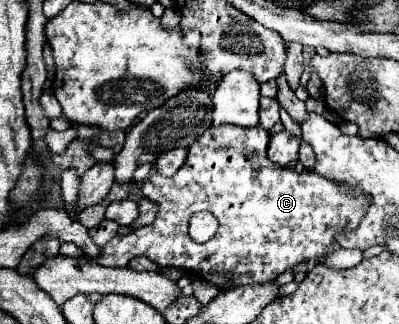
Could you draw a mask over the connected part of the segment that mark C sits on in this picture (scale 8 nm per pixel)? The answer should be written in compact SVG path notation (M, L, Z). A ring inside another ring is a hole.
M225 124L225 128L209 128L209 132L199 136L189 146L187 162L181 172L177 172L177 176L167 178L161 174L149 174L149 178L143 182L141 192L147 192L147 198L159 204L159 214L155 222L145 228L133 230L129 236L115 236L103 246L99 256L87 260L99 266L125 268L133 258L143 254L159 266L163 264L195 270L221 290L243 284L263 284L265 280L273 280L285 270L295 268L305 260L321 260L333 250L339 234L349 234L357 230L371 200L369 196L363 196L357 188L353 192L351 186L333 182L313 170L295 172L293 168L269 162L265 156L267 142L269 132L259 126L229 128ZM203 210L213 212L213 216L219 220L219 230L217 236L213 236L209 242L197 244L189 236L187 226L191 216Z

